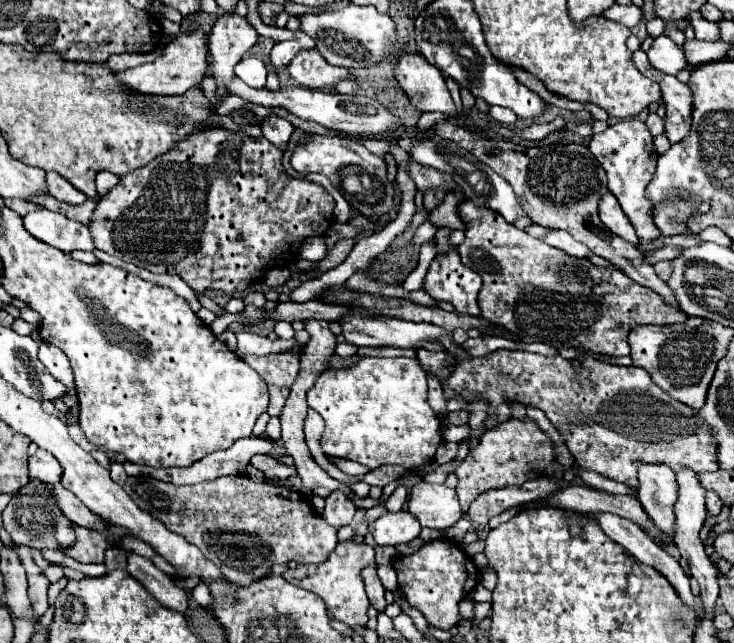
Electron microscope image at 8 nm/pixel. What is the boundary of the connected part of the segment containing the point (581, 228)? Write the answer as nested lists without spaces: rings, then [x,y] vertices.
[[[440,121],[434,125],[434,129],[438,137],[450,139],[460,147],[468,149],[470,153],[474,153],[478,161],[486,163],[500,177],[504,177],[512,185],[518,201],[524,205],[524,211],[536,225],[568,231],[576,241],[588,245],[592,253],[612,261],[632,281],[654,289],[668,303],[676,305],[672,291],[668,289],[668,285],[664,285],[662,279],[656,277],[652,265],[644,263],[644,257],[638,253],[636,245],[628,245],[628,241],[604,229],[598,217],[598,203],[608,193],[608,179],[606,179],[606,171],[598,161],[594,161],[594,155],[588,151],[586,145],[556,143],[556,145],[544,145],[544,147],[522,147],[510,141],[482,137],[454,121]]]

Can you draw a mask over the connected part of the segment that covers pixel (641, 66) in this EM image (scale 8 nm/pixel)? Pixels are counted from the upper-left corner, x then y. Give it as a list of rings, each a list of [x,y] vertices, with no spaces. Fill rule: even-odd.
[[[642,49],[632,55],[634,65],[640,73],[656,81],[662,89],[662,101],[666,105],[666,135],[670,143],[678,143],[684,139],[692,127],[692,91],[686,83],[678,81],[674,75],[664,75],[654,69]]]

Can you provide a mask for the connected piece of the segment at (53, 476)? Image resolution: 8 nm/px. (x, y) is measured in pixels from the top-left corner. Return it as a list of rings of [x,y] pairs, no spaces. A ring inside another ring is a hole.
[[[38,449],[28,459],[28,471],[30,471],[30,479],[40,479],[40,481],[46,481],[46,483],[58,483],[60,473],[62,473],[56,457],[52,457],[44,449]]]

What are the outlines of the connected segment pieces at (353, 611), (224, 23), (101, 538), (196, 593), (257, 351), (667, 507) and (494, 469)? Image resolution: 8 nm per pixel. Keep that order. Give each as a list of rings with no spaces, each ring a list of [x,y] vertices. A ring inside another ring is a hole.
[[[346,541],[346,543],[338,543],[336,549],[332,551],[332,555],[320,565],[298,565],[294,569],[286,569],[284,579],[292,585],[304,587],[304,589],[320,595],[334,619],[338,619],[350,627],[356,627],[356,625],[366,627],[366,621],[368,621],[366,609],[370,607],[370,603],[366,597],[364,581],[362,581],[360,573],[368,565],[374,565],[374,549],[366,543],[358,545],[358,543]]]
[[[236,11],[226,13],[216,19],[210,39],[208,51],[212,63],[208,67],[210,77],[216,81],[216,99],[224,99],[228,95],[228,85],[236,79],[234,67],[236,63],[256,45],[258,33]]]
[[[74,525],[76,529],[76,545],[72,549],[66,549],[64,553],[80,563],[102,563],[104,561],[104,551],[110,547],[108,537],[84,527]]]
[[[196,585],[192,589],[192,599],[200,605],[200,607],[206,607],[206,609],[212,609],[214,601],[212,601],[212,595],[210,595],[210,589],[204,587],[204,585]]]
[[[236,333],[238,337],[238,347],[236,347],[236,355],[238,357],[246,357],[246,355],[266,355],[266,353],[278,353],[278,351],[284,351],[288,347],[304,347],[302,343],[298,343],[296,339],[290,339],[290,341],[282,341],[282,339],[276,339],[276,341],[270,341],[266,337],[260,337],[260,335],[254,335],[254,333]]]
[[[638,465],[638,501],[648,517],[672,535],[672,505],[676,503],[674,471],[668,465]]]
[[[508,419],[494,429],[488,429],[482,437],[478,447],[470,449],[468,457],[456,467],[458,487],[456,493],[460,497],[460,505],[468,511],[468,505],[480,495],[484,489],[504,487],[504,485],[522,485],[530,479],[540,479],[548,467],[554,463],[554,443],[552,439],[536,425],[534,419]]]

